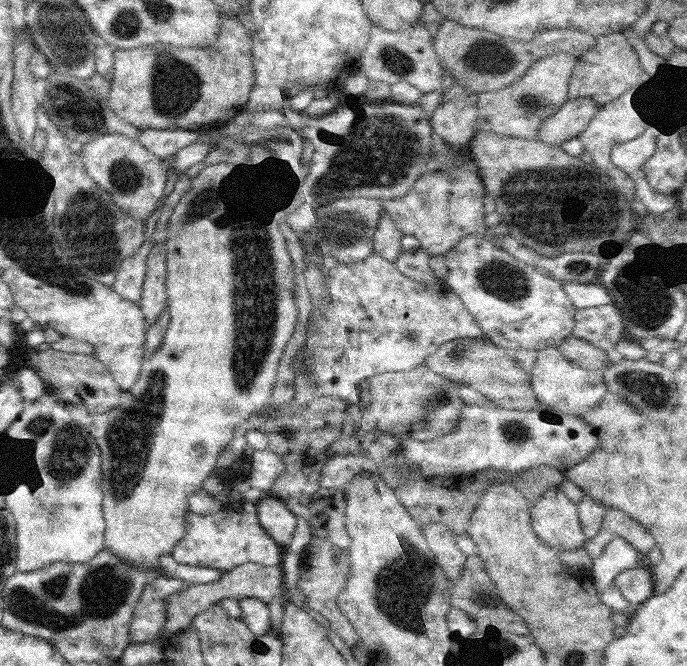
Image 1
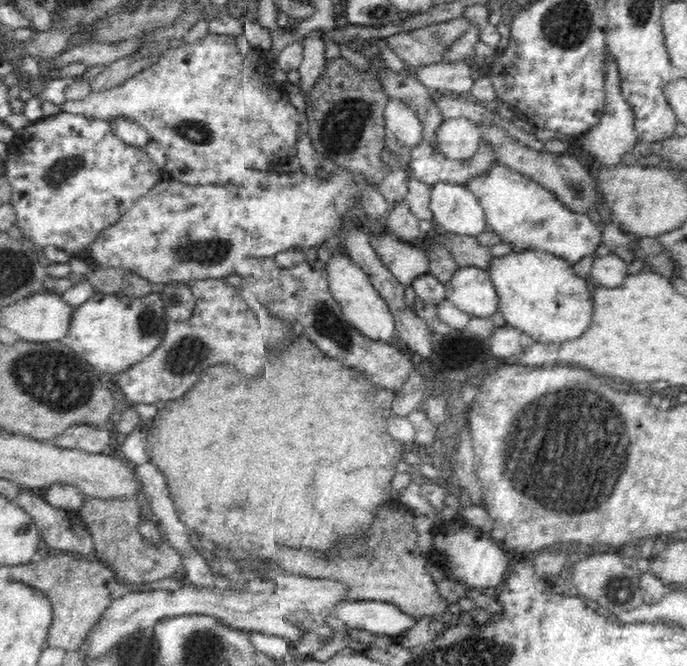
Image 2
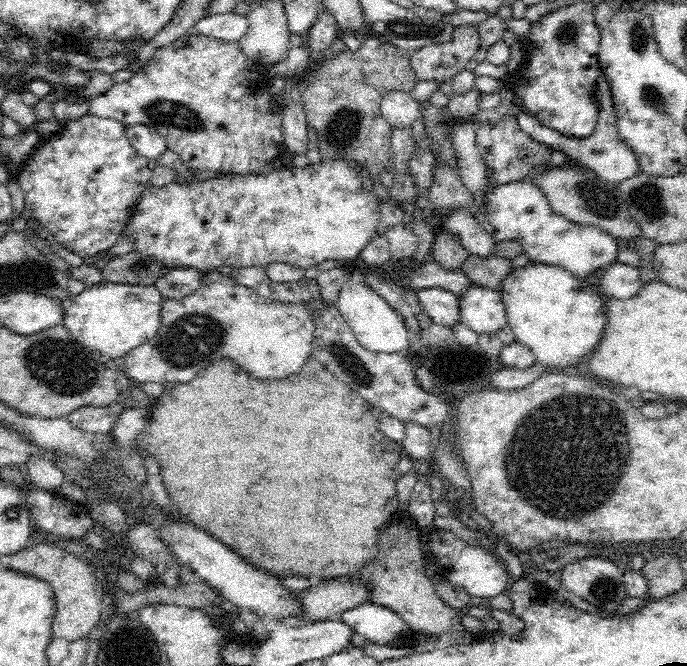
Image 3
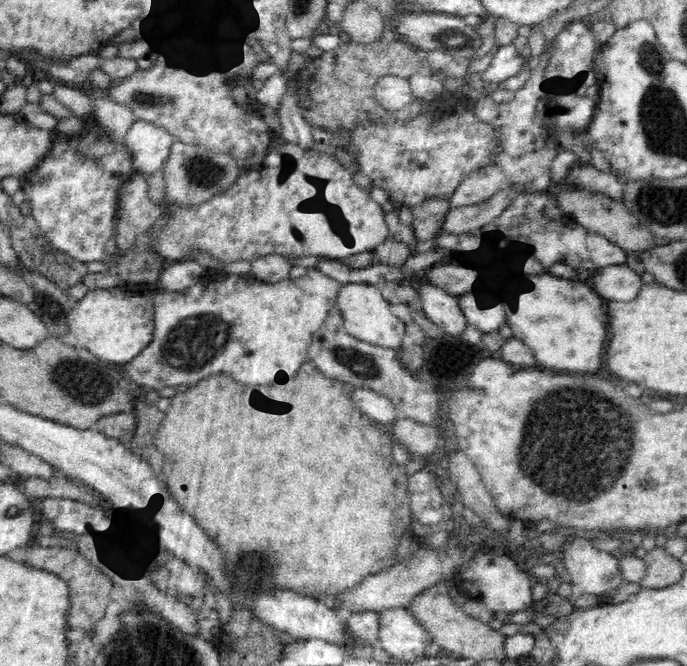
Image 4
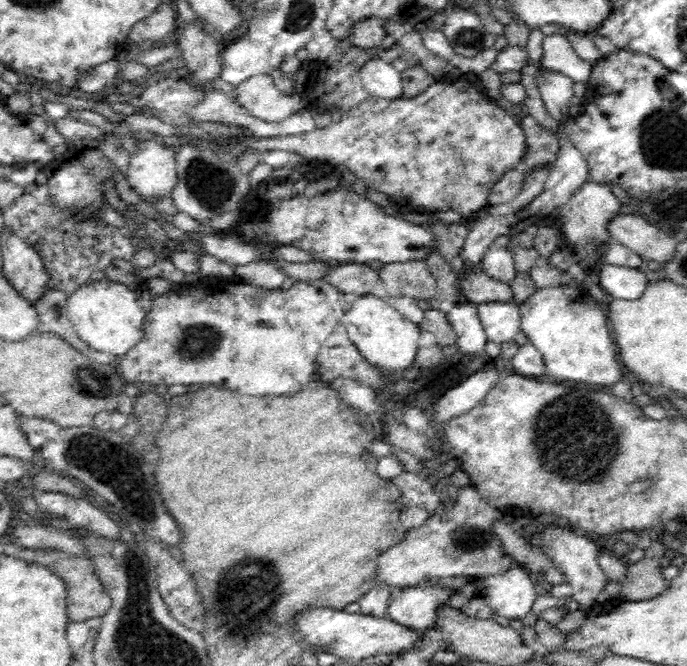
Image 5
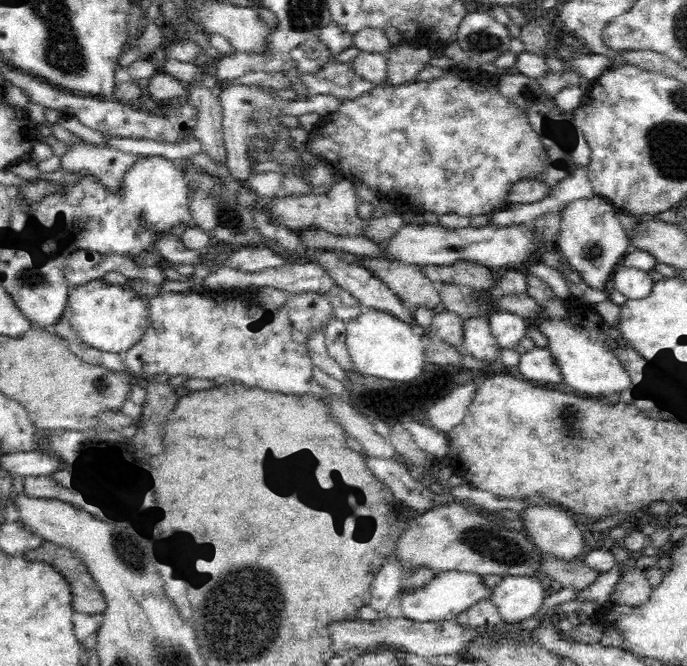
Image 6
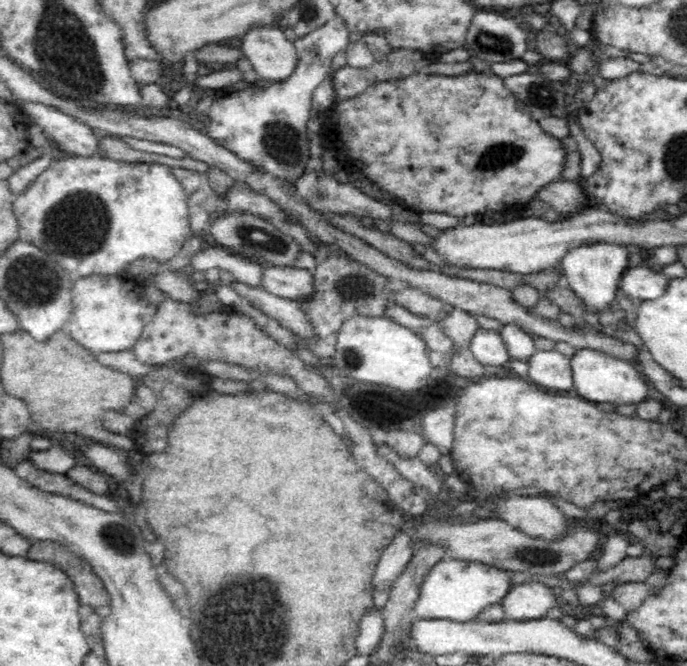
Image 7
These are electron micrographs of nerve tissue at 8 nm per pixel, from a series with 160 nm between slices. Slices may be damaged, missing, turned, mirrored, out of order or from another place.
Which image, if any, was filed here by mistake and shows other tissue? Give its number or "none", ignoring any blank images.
1

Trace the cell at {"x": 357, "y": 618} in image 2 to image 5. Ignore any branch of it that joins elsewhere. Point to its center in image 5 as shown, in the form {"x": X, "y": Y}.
{"x": 416, "y": 609}

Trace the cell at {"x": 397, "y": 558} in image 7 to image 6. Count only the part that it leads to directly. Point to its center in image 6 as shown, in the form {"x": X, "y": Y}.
{"x": 386, "y": 584}

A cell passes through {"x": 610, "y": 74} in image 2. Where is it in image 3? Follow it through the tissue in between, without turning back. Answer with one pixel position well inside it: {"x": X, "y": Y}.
{"x": 605, "y": 153}

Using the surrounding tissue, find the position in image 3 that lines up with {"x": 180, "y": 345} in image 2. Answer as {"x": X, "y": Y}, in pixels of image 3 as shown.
{"x": 181, "y": 332}

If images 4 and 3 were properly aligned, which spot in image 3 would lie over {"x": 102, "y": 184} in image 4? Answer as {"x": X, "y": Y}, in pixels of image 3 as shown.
{"x": 110, "y": 185}

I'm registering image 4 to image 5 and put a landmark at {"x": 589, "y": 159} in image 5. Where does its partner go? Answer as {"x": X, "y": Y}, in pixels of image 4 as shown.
{"x": 589, "y": 157}

